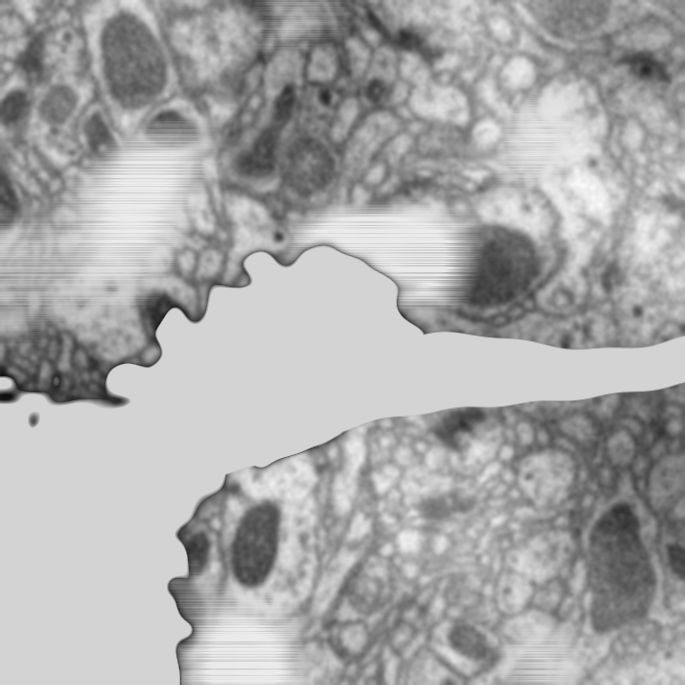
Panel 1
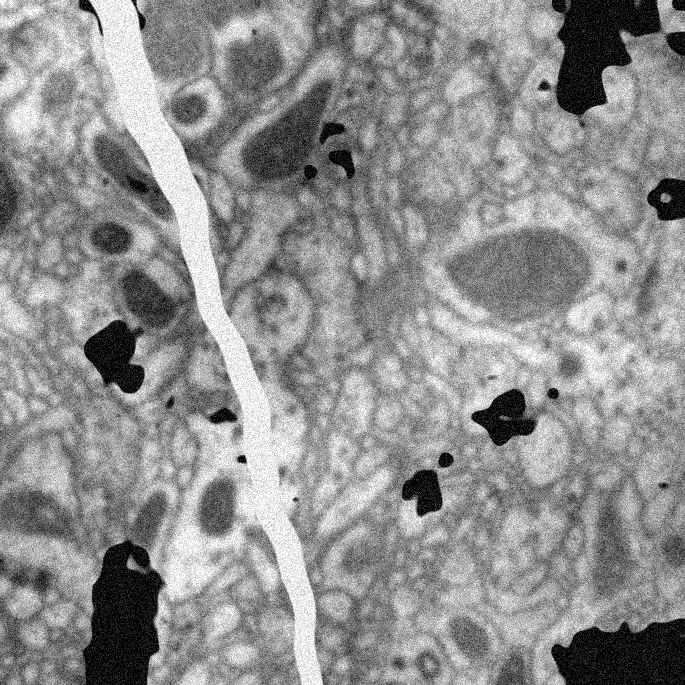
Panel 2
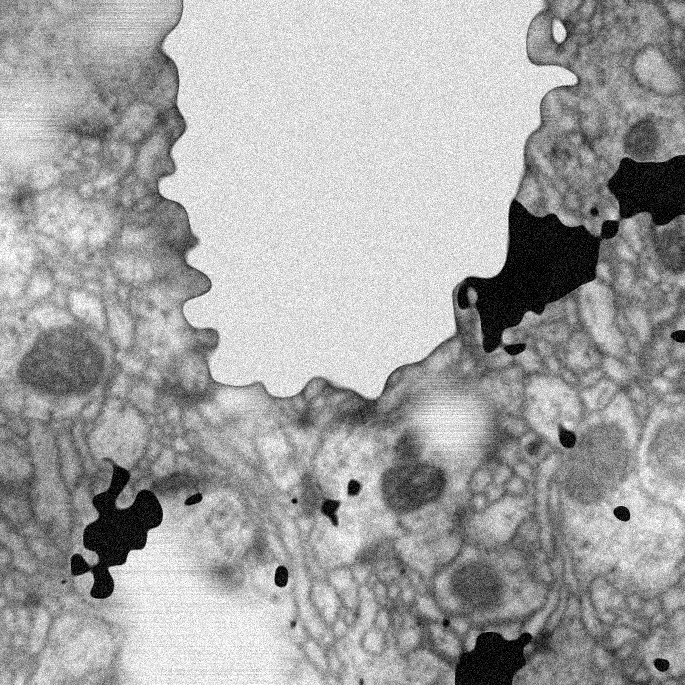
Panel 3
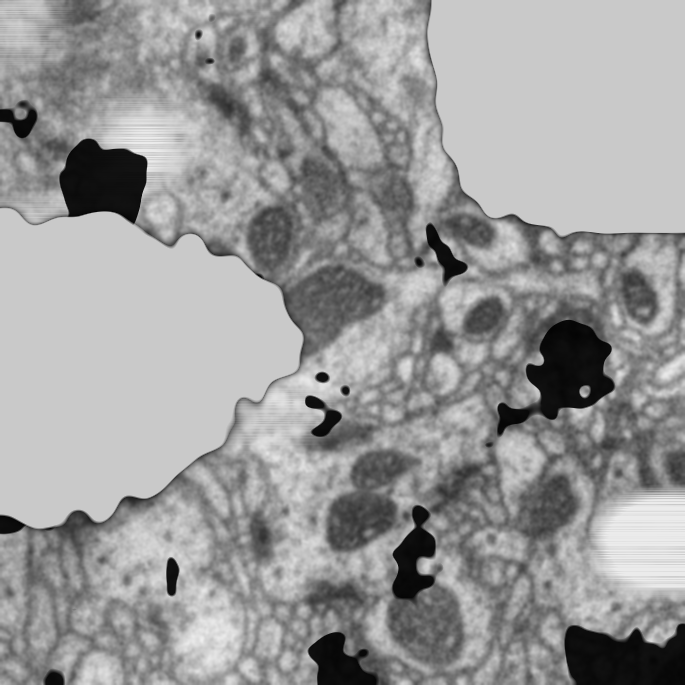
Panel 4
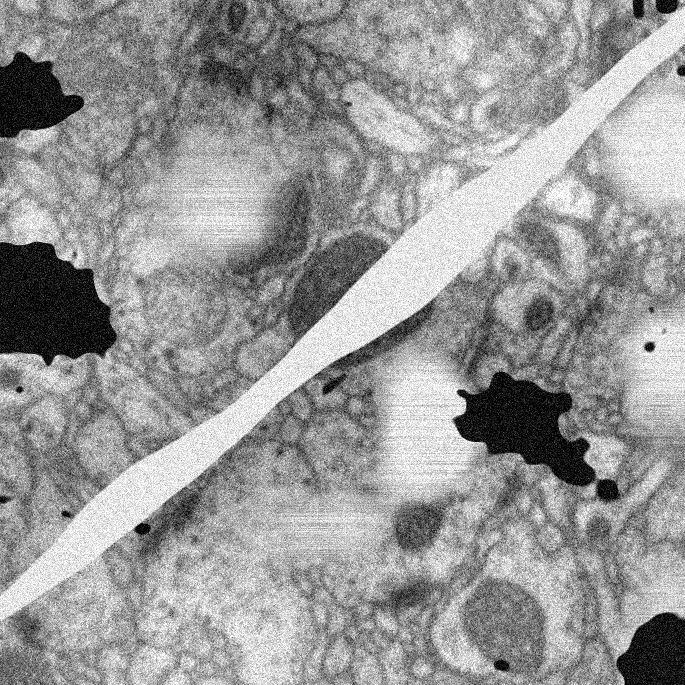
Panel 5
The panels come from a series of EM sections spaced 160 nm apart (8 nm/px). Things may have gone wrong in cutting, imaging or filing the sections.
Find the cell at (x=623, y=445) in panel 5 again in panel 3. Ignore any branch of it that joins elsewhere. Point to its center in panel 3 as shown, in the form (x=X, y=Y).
(x=553, y=409)

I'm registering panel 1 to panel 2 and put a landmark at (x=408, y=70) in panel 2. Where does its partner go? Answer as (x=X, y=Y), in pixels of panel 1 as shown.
(x=372, y=88)

